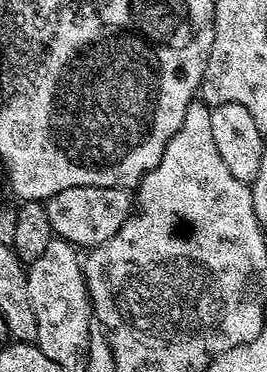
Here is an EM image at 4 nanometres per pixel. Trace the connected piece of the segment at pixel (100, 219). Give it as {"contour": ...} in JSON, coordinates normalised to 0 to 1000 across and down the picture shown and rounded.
{"contour":[[[255,503],[180,530],[169,548],[195,629],[311,675],[360,669],[393,642],[423,642],[498,570],[494,522],[423,503]]]}

